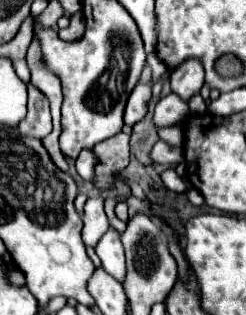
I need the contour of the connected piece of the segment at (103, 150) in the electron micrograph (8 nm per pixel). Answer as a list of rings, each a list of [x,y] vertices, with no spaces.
[[[120,132],[94,146],[94,152],[100,160],[100,164],[96,166],[96,180],[94,180],[98,188],[110,186],[116,180],[116,174],[120,174],[128,166],[128,140],[130,136]]]

